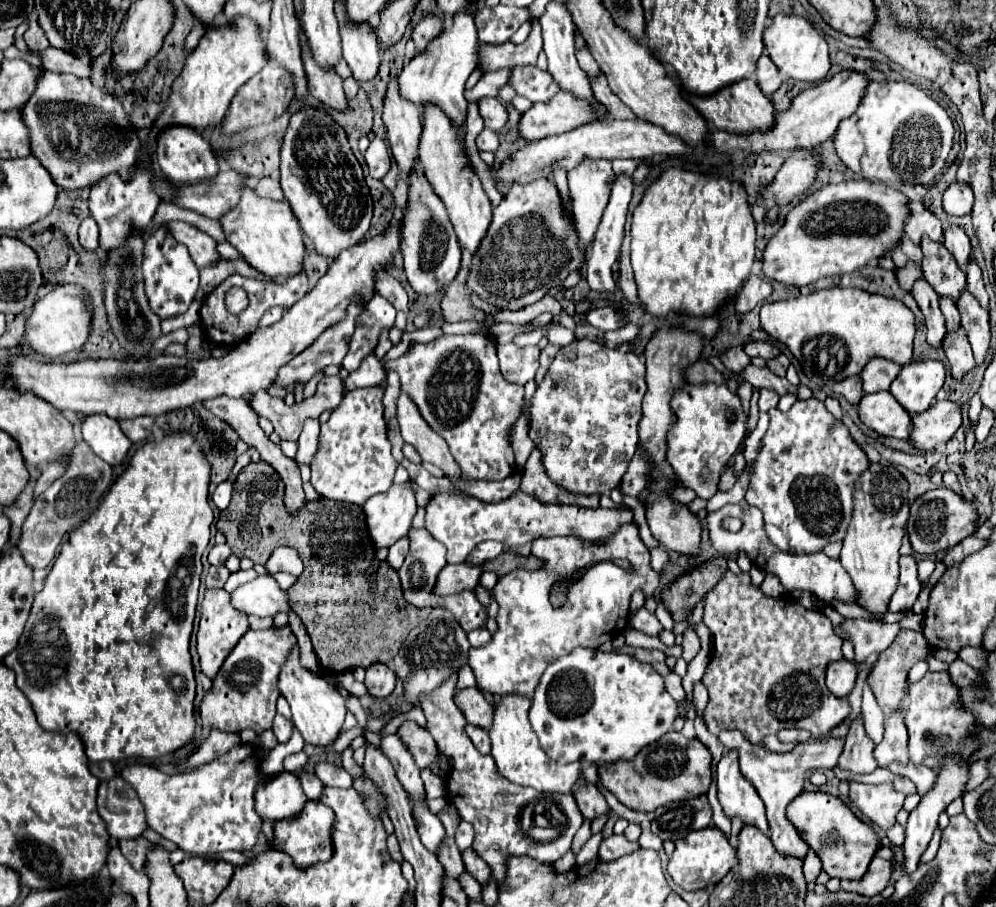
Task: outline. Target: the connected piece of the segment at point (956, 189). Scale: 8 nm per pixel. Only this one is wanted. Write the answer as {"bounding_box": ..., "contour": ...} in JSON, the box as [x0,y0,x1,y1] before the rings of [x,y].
{"bounding_box":[943,181,973,217],"contour":[[[953,181],[947,187],[945,195],[943,195],[943,209],[949,215],[963,217],[963,215],[971,213],[971,205],[973,205],[973,191],[971,191],[971,187],[967,183]]]}

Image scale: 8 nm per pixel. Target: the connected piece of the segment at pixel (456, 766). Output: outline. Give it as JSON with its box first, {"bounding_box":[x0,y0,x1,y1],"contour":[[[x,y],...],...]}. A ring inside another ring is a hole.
{"bounding_box":[419,673,583,883],"contour":[[[457,673],[455,677],[451,677],[451,681],[447,681],[447,685],[439,685],[439,689],[435,689],[435,693],[429,693],[425,697],[419,699],[419,707],[425,713],[427,719],[427,731],[433,735],[433,739],[437,741],[439,751],[443,751],[445,755],[449,755],[453,759],[453,769],[447,777],[447,797],[455,803],[455,807],[459,809],[461,819],[469,821],[475,827],[475,841],[473,841],[473,849],[485,859],[485,863],[491,867],[497,883],[503,881],[505,877],[505,859],[509,855],[529,855],[535,857],[539,861],[557,861],[559,857],[563,857],[573,843],[573,835],[577,833],[577,829],[583,823],[583,815],[579,813],[579,807],[575,805],[575,799],[569,793],[537,793],[535,789],[527,789],[527,787],[519,787],[513,785],[511,781],[507,781],[497,769],[495,769],[495,761],[491,755],[483,755],[475,749],[475,745],[469,741],[467,733],[465,733],[465,717],[460,709],[453,701],[453,691],[457,685]],[[535,819],[547,819],[549,827],[543,831],[533,831],[535,827]]]}

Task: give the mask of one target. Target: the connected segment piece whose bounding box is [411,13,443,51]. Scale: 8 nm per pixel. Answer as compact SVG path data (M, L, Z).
M427 13L421 21L417 21L417 23L413 25L413 33L411 33L411 39L415 41L417 51L425 51L427 43L429 43L435 35L439 35L441 29L443 29L443 23L441 23L441 19L439 19L437 15Z

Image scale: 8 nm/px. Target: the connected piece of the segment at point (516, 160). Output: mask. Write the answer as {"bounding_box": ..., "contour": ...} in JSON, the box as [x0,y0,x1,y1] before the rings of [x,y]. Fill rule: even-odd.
{"bounding_box":[497,119,687,185],"contour":[[[603,119],[593,121],[581,127],[575,127],[563,135],[545,137],[541,141],[529,143],[515,155],[507,157],[503,161],[503,167],[499,169],[497,181],[503,181],[507,185],[511,183],[529,183],[539,177],[553,177],[553,167],[565,167],[567,171],[573,169],[583,157],[591,159],[649,159],[653,155],[685,155],[687,143],[683,143],[679,137],[665,133],[663,127],[653,125],[643,119]]]}

